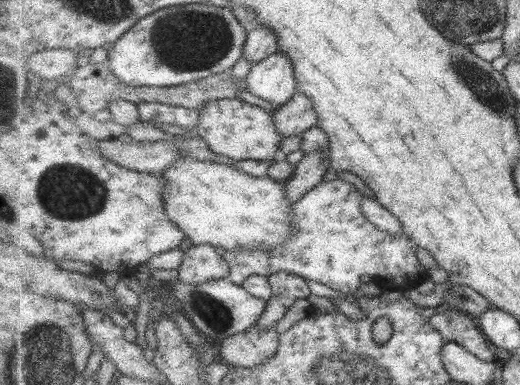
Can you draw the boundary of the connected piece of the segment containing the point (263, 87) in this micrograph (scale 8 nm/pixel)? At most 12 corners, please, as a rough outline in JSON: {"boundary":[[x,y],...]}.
{"boundary":[[278,51],[254,64],[248,91],[275,105],[298,91],[292,59]]}

